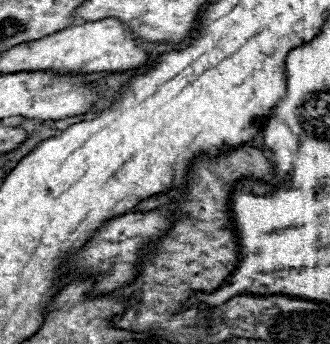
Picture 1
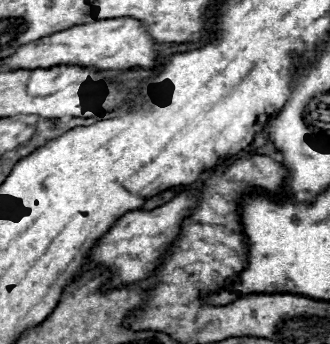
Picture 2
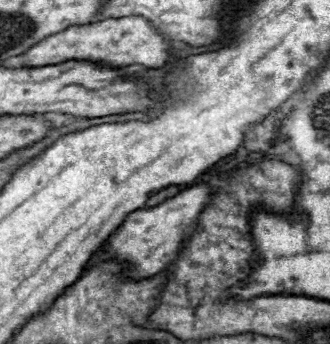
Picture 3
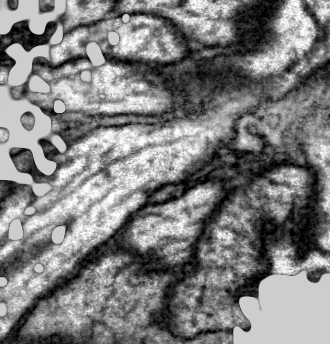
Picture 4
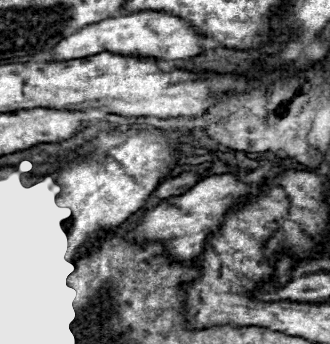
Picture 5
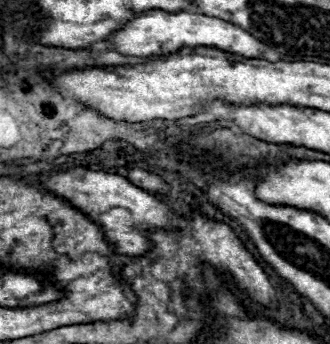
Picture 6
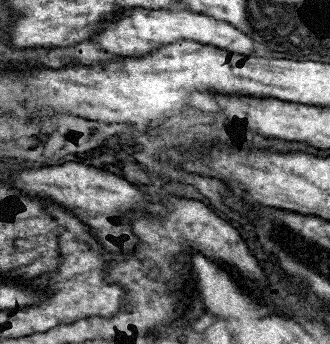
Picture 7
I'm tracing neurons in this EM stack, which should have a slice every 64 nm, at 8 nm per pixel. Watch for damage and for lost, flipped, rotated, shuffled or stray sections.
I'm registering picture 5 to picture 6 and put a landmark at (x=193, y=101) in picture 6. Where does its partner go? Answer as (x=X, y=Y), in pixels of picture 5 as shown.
(x=136, y=101)

